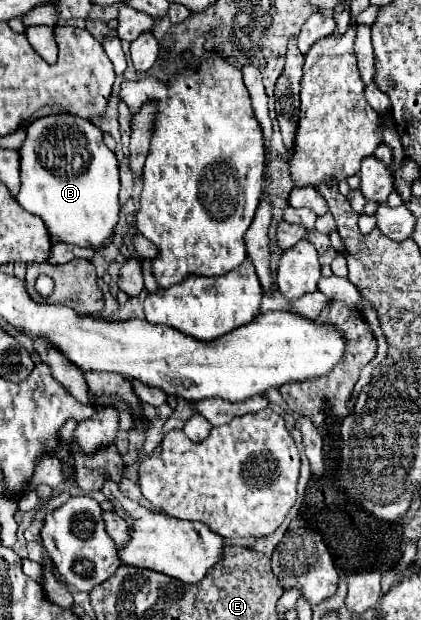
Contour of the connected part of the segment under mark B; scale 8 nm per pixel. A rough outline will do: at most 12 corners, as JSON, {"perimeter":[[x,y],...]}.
{"perimeter":[[92,121],[26,127],[16,199],[96,249],[120,213],[118,161]]}

